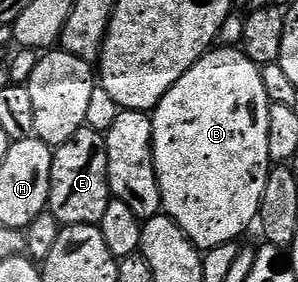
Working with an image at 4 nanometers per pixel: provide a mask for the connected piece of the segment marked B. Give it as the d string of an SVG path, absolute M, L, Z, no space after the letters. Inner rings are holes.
M216 46L214 49L202 55L197 62L188 69L161 97L151 115L153 125L153 157L155 158L155 172L159 182L159 192L163 202L163 211L176 225L191 238L191 242L200 249L210 249L217 245L236 242L239 234L247 226L256 222L259 206L262 205L262 194L265 193L267 175L270 174L273 164L271 161L271 146L269 145L269 121L271 120L271 99L265 93L265 81L260 64L255 63L238 46Z

